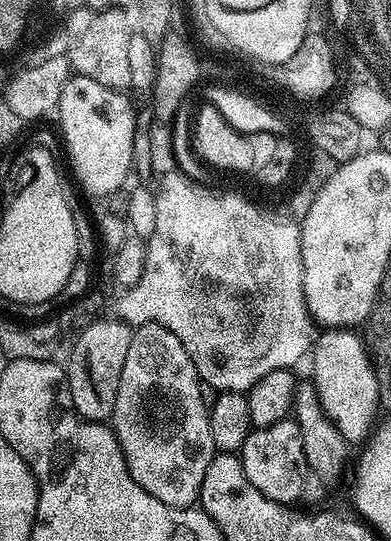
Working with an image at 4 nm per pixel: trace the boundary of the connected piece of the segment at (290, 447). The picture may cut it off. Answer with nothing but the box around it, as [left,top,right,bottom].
[240,418,308,506]

